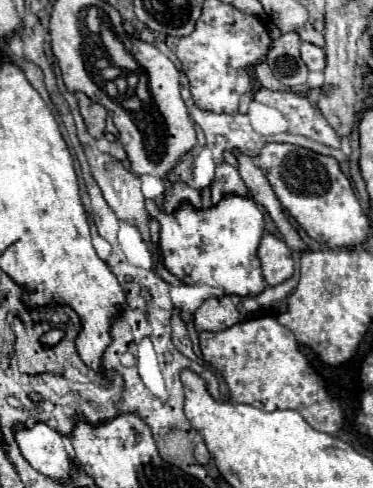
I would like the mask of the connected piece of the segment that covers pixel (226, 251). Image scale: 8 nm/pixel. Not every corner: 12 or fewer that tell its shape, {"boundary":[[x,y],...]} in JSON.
{"boundary":[[252,198],[146,210],[184,284],[256,296],[264,234]]}

